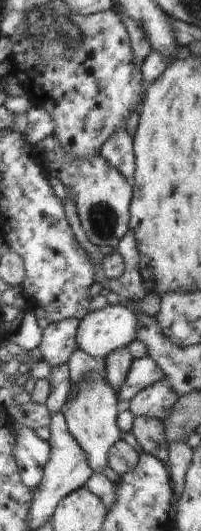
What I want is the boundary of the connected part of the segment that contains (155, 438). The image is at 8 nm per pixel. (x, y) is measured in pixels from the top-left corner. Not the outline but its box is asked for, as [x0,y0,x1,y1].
[132,416,168,465]

